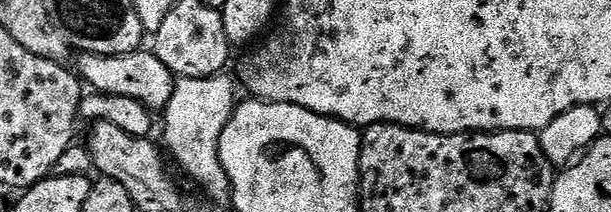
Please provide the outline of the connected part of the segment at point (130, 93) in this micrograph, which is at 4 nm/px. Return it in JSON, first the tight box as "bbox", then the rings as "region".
{"bbox":[76,49,176,111],"region":[[[149,49],[134,50],[130,54],[117,54],[109,58],[103,54],[83,53],[76,65],[76,73],[91,91],[99,94],[115,94],[140,100],[151,111],[165,111],[166,105],[172,100],[176,76]]]}

